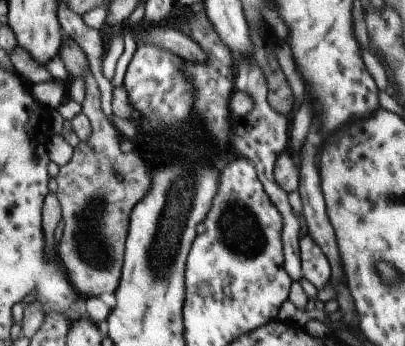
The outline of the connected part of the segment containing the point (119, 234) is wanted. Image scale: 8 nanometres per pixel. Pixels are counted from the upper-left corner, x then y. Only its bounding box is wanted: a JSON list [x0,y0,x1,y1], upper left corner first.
[54,31,151,297]

